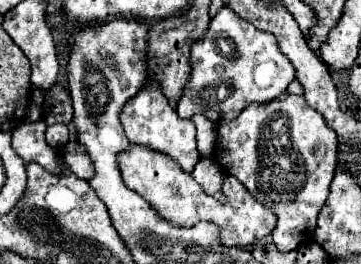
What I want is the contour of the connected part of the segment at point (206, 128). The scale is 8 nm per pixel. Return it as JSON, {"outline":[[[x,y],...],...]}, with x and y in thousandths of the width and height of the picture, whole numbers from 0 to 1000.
{"outline":[[[540,436],[535,466],[546,481],[546,557],[557,595],[584,595],[596,564],[596,481],[584,481],[584,458],[557,436]]]}

